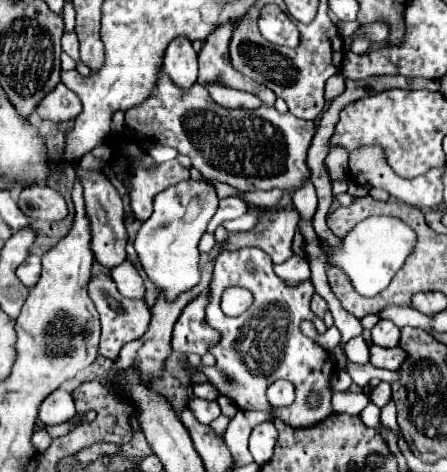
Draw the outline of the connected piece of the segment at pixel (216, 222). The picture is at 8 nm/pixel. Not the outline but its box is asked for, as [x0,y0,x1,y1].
[208,196,246,232]

